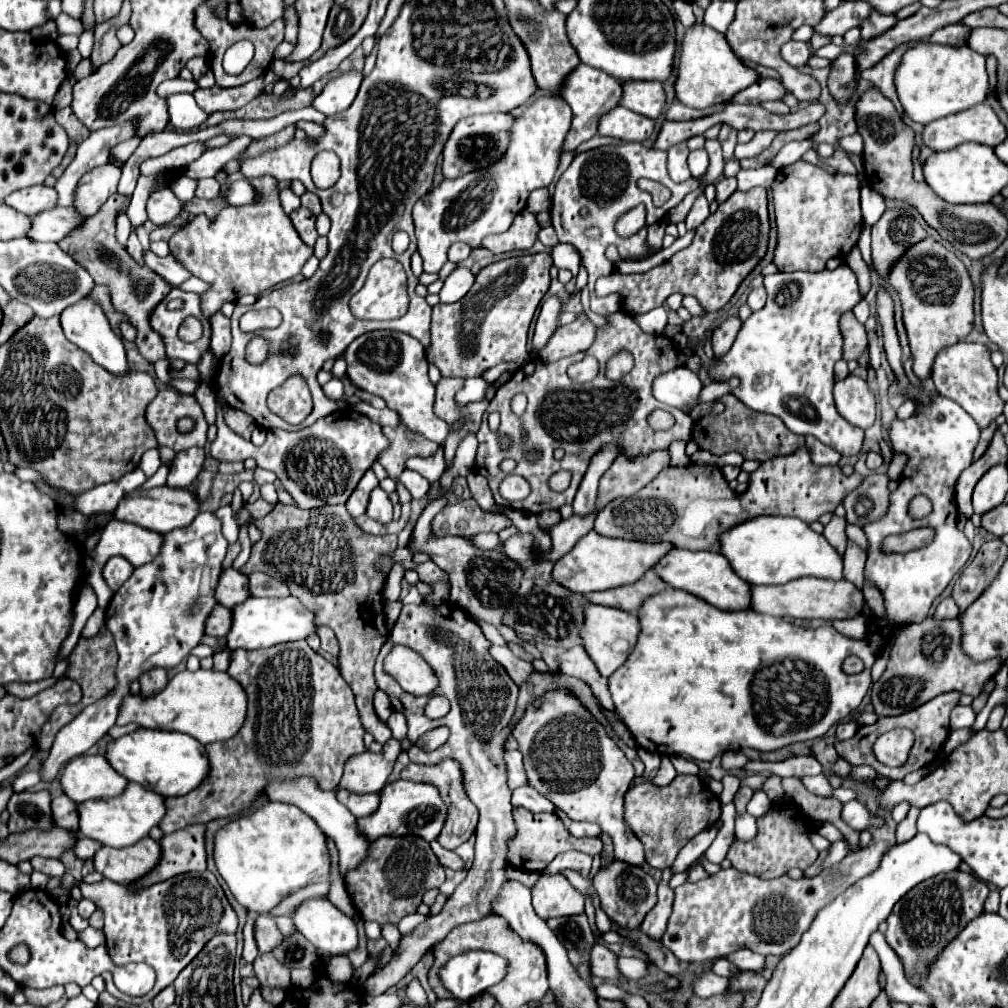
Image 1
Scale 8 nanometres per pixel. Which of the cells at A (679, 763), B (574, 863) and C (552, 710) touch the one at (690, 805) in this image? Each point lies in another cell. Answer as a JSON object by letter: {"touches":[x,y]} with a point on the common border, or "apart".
{"A":{"touches":[687,774]},"B":"apart","C":{"touches":[630,826]}}

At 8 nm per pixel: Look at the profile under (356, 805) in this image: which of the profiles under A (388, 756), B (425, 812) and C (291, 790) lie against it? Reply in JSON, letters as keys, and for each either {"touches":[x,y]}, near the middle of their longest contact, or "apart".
{"A":{"touches":[357,793]},"B":{"touches":[374,811]},"C":{"touches":[344,805]}}

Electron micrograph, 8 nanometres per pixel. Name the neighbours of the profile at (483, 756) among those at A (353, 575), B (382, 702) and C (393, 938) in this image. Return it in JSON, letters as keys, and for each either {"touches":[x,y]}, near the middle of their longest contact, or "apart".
{"A":{"touches":[376,657]},"B":{"touches":[388,697]},"C":{"touches":[399,945]}}

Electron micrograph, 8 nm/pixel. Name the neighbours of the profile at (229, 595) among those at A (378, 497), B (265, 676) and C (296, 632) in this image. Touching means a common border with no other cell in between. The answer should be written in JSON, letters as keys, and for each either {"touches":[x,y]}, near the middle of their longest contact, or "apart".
{"A":"apart","B":"apart","C":{"touches":[241,602]}}

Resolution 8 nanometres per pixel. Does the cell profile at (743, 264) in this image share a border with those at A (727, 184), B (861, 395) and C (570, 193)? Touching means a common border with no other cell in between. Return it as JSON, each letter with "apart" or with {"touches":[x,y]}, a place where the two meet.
{"A":{"touches":[729,196]},"B":"apart","C":{"touches":[594,285]}}

